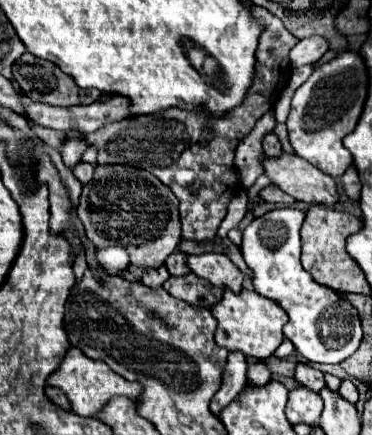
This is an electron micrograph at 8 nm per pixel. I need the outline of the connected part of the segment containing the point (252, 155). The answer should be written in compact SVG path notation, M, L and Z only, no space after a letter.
M266 113L266 117L262 117L254 131L244 137L244 141L240 141L240 145L236 147L236 169L240 173L240 181L242 187L248 189L254 185L254 181L262 175L262 165L260 165L260 157L264 155L262 151L262 137L274 129L274 113Z

